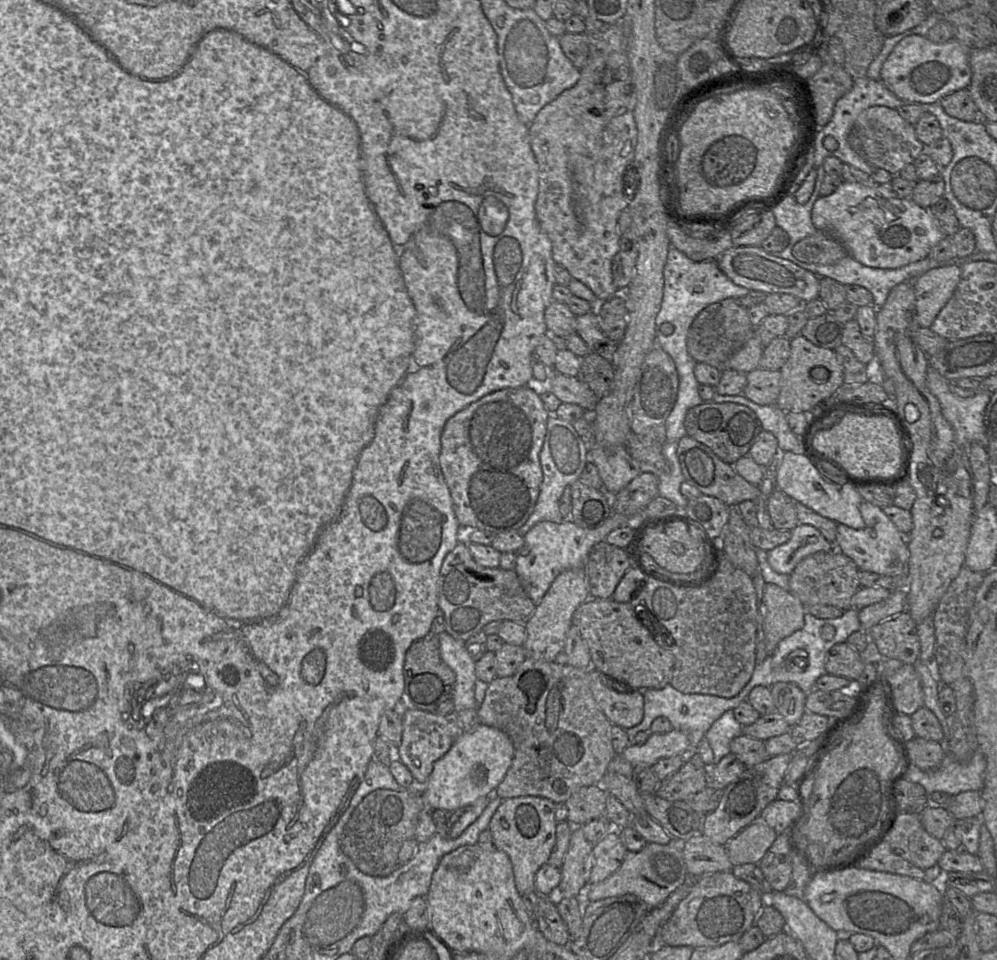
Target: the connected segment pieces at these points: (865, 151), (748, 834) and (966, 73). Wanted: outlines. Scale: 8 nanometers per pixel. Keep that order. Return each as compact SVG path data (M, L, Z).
M871 106L864 109L856 118L853 130L861 141L860 156L873 168L882 168L892 175L908 164L912 164L924 144L916 136L914 126L901 117L896 109L887 106Z
M760 819L740 831L725 846L733 865L758 864L778 833Z
M920 35L908 36L902 39L894 47L894 49L892 50L892 52L890 53L890 55L884 62L882 69L881 69L881 80L891 92L893 92L898 98L905 101L906 103L931 104L931 103L938 102L940 98L943 97L944 95L954 92L956 90L967 88L969 86L970 81L971 81L971 75L972 75L971 67L969 64L969 53L971 49L976 49L976 48L970 48L956 39L951 39L950 41L946 43L937 44L937 43L930 41L925 36L920 36Z

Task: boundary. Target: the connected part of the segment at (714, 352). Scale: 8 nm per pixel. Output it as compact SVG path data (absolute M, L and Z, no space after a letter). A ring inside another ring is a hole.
M726 298L703 309L692 322L687 335L687 349L696 362L707 363L720 371L727 369L727 361L753 335L754 327L748 316L748 309L741 306L737 299Z

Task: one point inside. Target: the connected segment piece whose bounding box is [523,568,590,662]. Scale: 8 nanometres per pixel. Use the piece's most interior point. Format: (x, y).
(546, 631)

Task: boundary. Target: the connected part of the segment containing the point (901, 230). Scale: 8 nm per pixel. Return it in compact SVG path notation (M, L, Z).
M843 181L830 195L818 197L811 221L817 230L840 242L847 255L873 268L895 269L922 260L946 236L928 208L877 183L866 186Z

